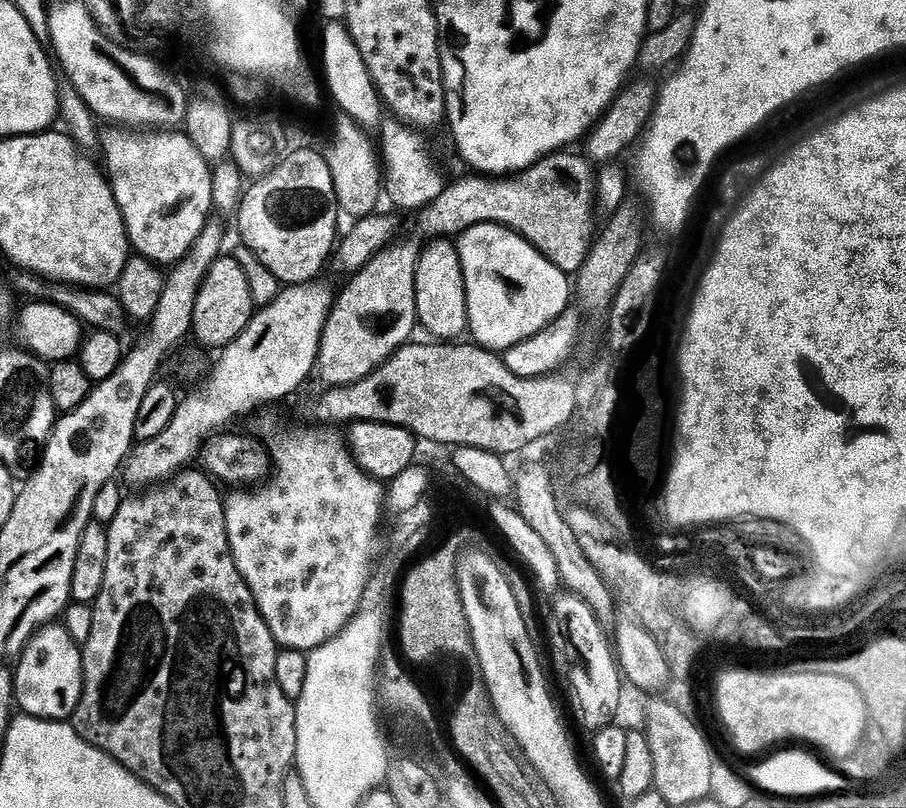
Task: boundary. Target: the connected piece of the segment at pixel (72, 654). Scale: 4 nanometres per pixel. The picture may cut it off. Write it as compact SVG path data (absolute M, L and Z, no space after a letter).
M53 622L39 628L28 640L14 664L14 700L20 703L19 711L25 716L37 716L40 720L67 721L80 701L84 689L84 658L81 645L76 644L63 623Z

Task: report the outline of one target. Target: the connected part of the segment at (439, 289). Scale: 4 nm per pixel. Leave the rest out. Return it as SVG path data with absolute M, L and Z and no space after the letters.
M440 238L429 243L425 252L416 258L416 277L414 294L416 295L416 318L421 329L429 332L436 342L456 342L460 335L468 332L468 303L464 293L464 275L460 269L460 259L456 254L455 243Z

